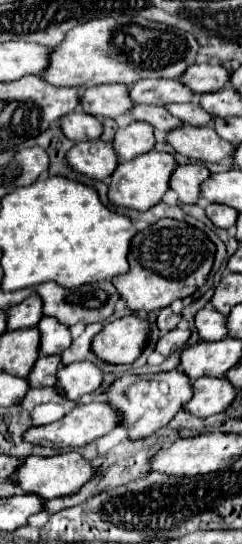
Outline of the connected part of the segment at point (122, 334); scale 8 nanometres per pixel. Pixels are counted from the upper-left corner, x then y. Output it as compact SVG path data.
M129 314L107 324L93 338L93 352L109 364L131 364L145 348L149 336L149 320Z

